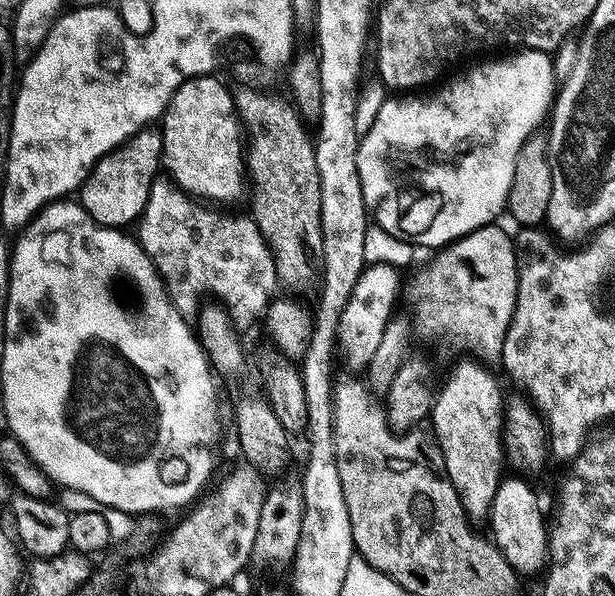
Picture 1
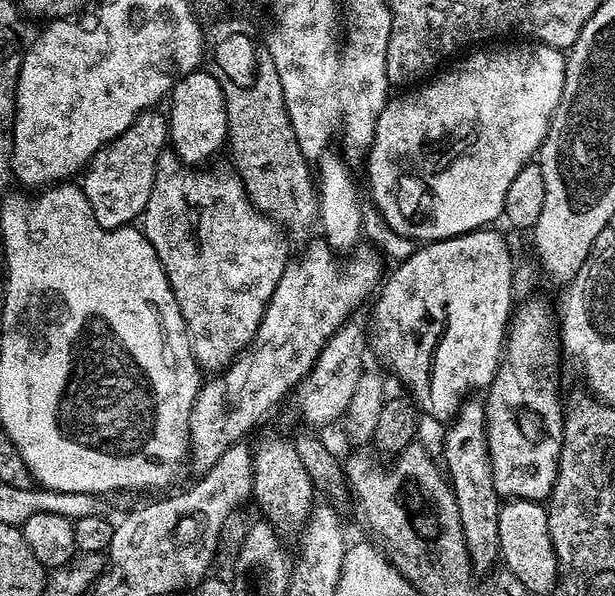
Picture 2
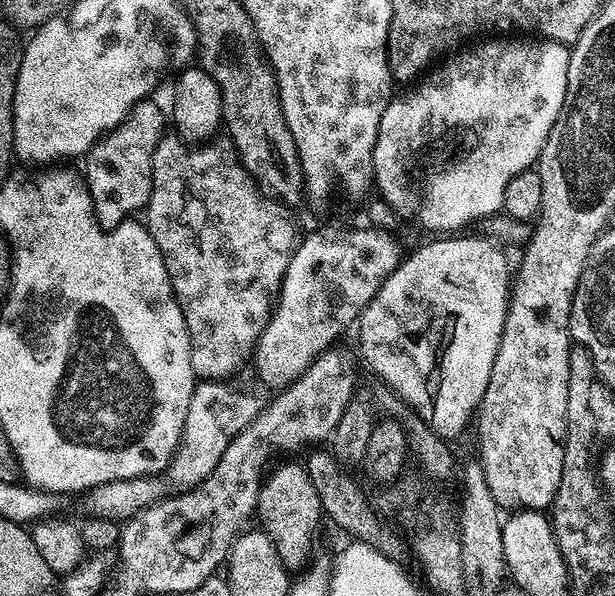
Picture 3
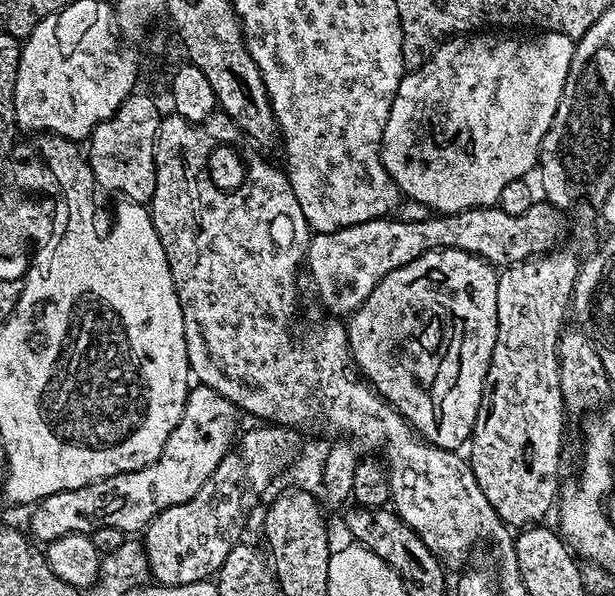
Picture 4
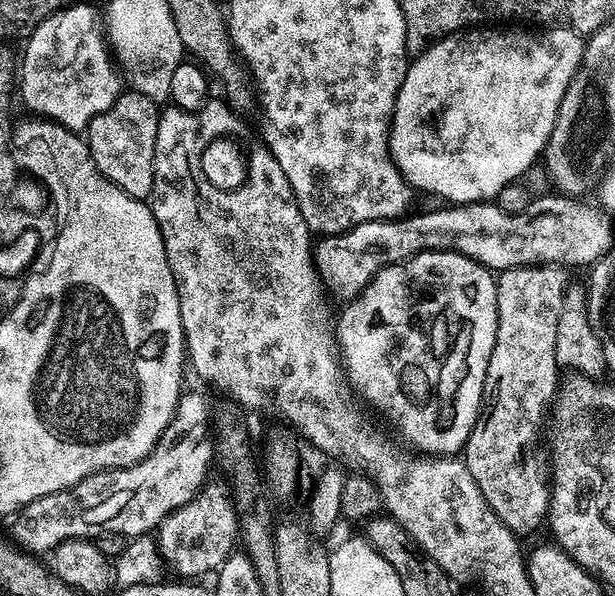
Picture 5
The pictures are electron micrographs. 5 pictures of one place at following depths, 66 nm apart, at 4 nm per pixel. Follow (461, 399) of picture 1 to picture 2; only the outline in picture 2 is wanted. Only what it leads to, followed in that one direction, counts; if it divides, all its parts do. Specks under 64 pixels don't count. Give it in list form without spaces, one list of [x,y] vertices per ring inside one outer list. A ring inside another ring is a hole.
[[[465,399],[459,412],[447,425],[449,428],[444,436],[442,464],[456,495],[458,514],[462,518],[462,534],[466,538],[468,557],[472,567],[477,573],[488,574],[493,571],[492,563],[495,560],[497,563],[501,559],[498,518],[502,507],[502,497],[496,493],[494,486],[494,474],[486,438],[484,406],[479,399],[477,401],[472,399]]]

